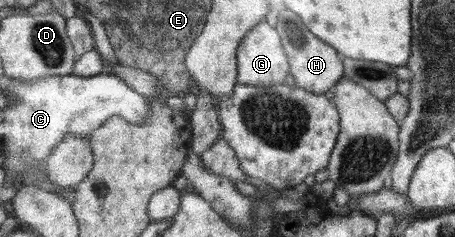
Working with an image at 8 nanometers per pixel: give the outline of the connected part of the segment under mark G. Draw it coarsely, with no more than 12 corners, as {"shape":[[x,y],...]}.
{"shape":[[262,21],[242,38],[237,83],[285,83],[280,35]]}

